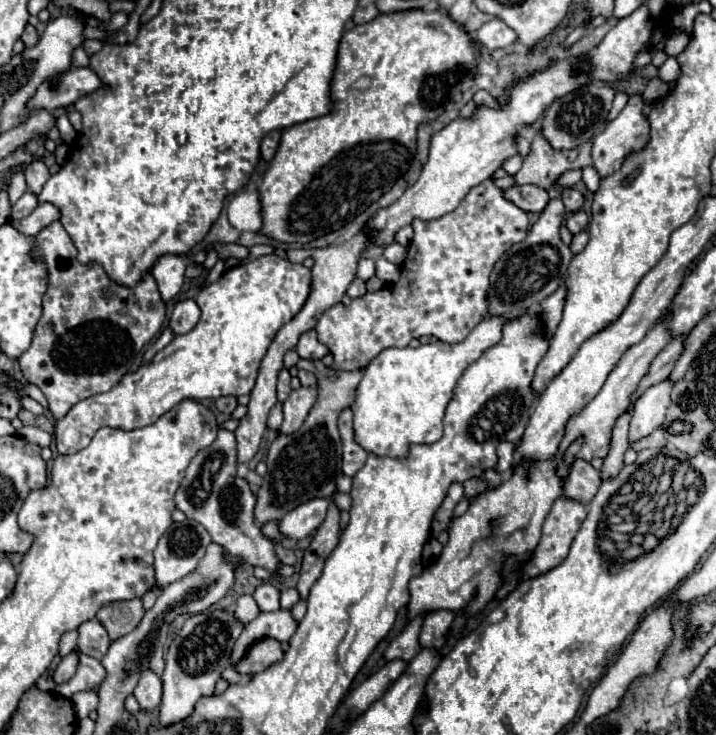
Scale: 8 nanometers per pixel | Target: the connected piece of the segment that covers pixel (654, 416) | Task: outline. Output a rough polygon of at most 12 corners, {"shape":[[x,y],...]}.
{"shape":[[660,382],[638,398],[628,432],[642,440],[662,426],[672,384]]}

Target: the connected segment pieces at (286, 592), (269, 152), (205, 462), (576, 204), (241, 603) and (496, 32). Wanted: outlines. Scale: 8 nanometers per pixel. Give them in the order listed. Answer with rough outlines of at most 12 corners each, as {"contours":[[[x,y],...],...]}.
{"contours":[[[296,588],[282,590],[280,606],[290,610],[300,600]],[[274,130],[262,140],[260,154],[266,162],[278,150],[280,130]],[[234,432],[200,450],[174,498],[212,542],[280,580],[254,524]],[[566,188],[560,198],[566,214],[580,210],[584,196],[574,188]],[[250,594],[236,600],[232,614],[248,624],[260,614]],[[500,18],[486,22],[476,42],[490,50],[510,48],[518,36]]]}

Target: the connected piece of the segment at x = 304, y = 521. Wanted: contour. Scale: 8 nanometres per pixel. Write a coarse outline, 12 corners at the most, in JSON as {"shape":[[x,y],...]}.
{"shape":[[314,498],[282,518],[280,534],[308,538],[324,522],[328,500]]}

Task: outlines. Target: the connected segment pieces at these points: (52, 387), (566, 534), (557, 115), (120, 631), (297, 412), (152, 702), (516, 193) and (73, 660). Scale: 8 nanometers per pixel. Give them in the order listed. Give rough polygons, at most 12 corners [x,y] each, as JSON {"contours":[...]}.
{"contours":[[[38,232],[44,312],[18,358],[54,420],[116,386],[162,328],[134,288]],[[558,498],[522,578],[564,562],[584,518],[580,502]],[[590,82],[544,112],[544,138],[578,148],[604,130],[616,90]],[[140,598],[104,604],[98,622],[116,640],[144,616]],[[314,386],[292,390],[280,432],[296,432],[312,408]],[[144,672],[136,690],[140,710],[152,712],[160,704],[162,682]],[[510,186],[504,198],[524,212],[540,214],[548,192],[540,186]],[[78,652],[64,656],[54,670],[54,682],[68,682],[78,668]]]}

